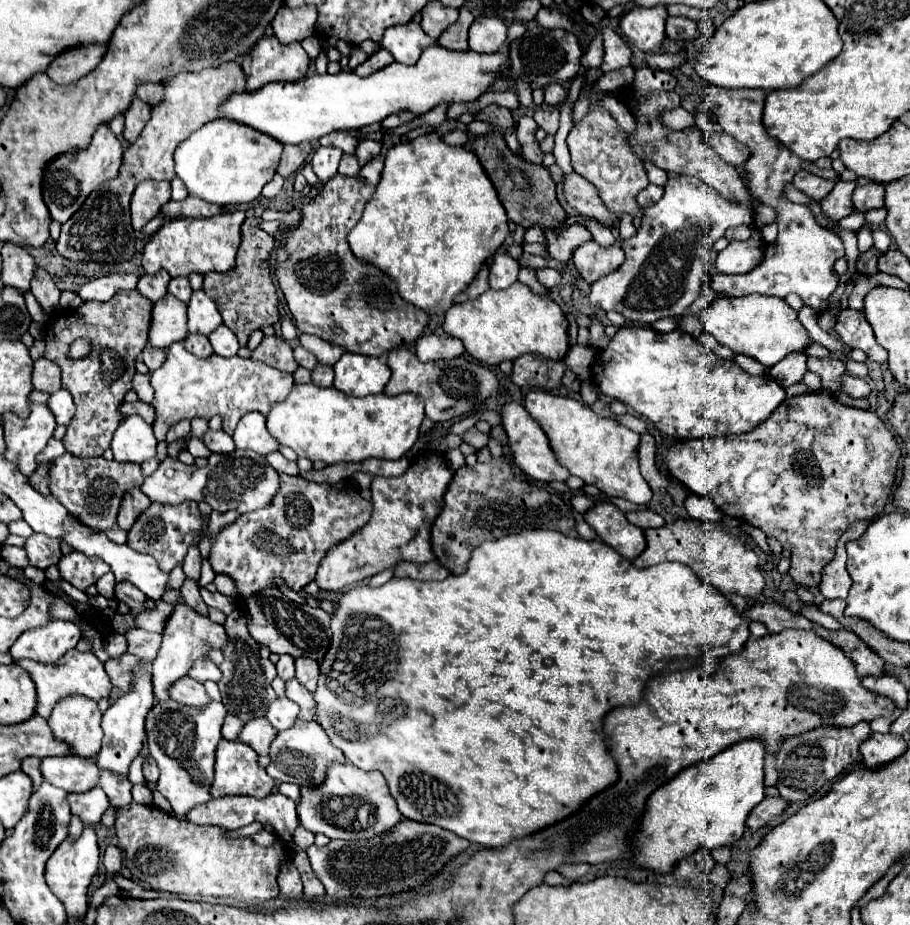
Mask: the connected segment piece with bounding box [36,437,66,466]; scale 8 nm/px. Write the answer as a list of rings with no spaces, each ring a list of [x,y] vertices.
[[[52,437],[48,441],[47,446],[37,455],[37,465],[40,466],[41,463],[54,460],[65,453],[65,451],[62,441]]]

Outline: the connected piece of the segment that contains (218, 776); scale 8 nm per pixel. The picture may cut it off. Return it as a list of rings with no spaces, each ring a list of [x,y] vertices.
[[[221,740],[217,746],[217,762],[215,762],[215,780],[211,786],[213,798],[219,796],[255,796],[265,798],[275,788],[275,780],[267,776],[267,772],[257,764],[257,754],[253,748],[239,740]]]

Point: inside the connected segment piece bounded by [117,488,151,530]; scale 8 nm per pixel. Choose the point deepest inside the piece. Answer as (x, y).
(135, 502)

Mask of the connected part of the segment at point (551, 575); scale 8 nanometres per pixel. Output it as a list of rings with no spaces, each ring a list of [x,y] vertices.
[[[527,530],[527,532],[519,532],[519,534],[509,534],[509,536],[503,536],[499,540],[493,540],[493,542],[483,542],[479,548],[473,550],[473,556],[469,560],[469,568],[465,574],[461,576],[449,576],[441,582],[419,582],[419,580],[411,580],[411,578],[393,578],[389,580],[387,584],[379,586],[379,588],[371,588],[367,584],[361,584],[361,586],[355,586],[353,590],[345,592],[339,600],[339,608],[335,610],[333,614],[333,620],[331,620],[331,630],[333,630],[333,638],[331,638],[331,648],[327,650],[327,656],[323,658],[321,662],[321,674],[319,674],[319,686],[317,686],[317,692],[313,694],[315,696],[315,702],[317,702],[317,722],[323,726],[323,730],[329,734],[331,742],[343,750],[345,758],[355,764],[357,768],[361,770],[379,770],[387,784],[389,784],[389,792],[391,796],[397,800],[397,806],[399,806],[399,812],[409,818],[409,820],[415,820],[415,822],[427,822],[427,824],[435,824],[435,826],[441,826],[445,830],[451,830],[455,832],[457,836],[461,838],[467,838],[469,842],[477,842],[481,846],[487,846],[487,848],[493,848],[493,846],[507,846],[513,838],[523,838],[523,836],[529,836],[531,832],[539,832],[567,816],[571,816],[571,812],[579,810],[591,796],[599,794],[601,790],[605,790],[607,786],[615,784],[617,778],[619,778],[619,770],[617,770],[617,762],[615,758],[609,754],[609,746],[607,746],[607,734],[603,736],[603,718],[607,716],[607,712],[611,712],[613,708],[617,706],[635,706],[635,704],[641,704],[643,702],[643,692],[647,688],[647,682],[659,674],[659,672],[677,672],[677,670],[689,670],[689,664],[691,660],[703,668],[703,672],[707,674],[715,674],[717,672],[717,664],[725,658],[725,656],[731,656],[731,654],[739,654],[749,638],[749,624],[747,620],[743,620],[735,606],[717,590],[713,588],[711,584],[703,584],[703,580],[699,580],[699,576],[695,576],[695,572],[691,572],[691,568],[679,564],[679,562],[663,562],[663,564],[655,564],[651,568],[635,568],[627,558],[623,558],[619,552],[615,552],[611,546],[603,544],[603,542],[587,542],[587,540],[581,540],[581,538],[569,538],[569,536],[563,536],[561,532],[553,532],[553,530]]]

